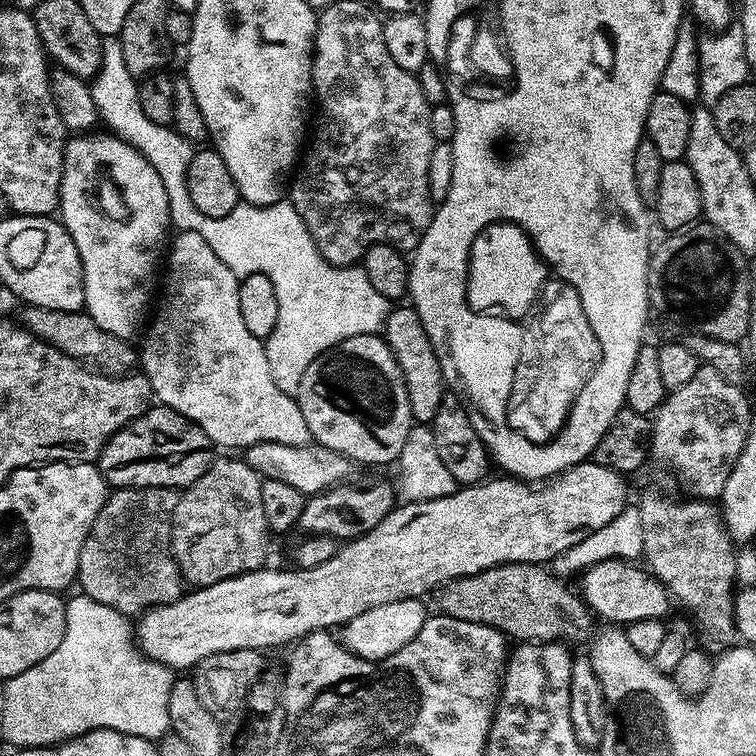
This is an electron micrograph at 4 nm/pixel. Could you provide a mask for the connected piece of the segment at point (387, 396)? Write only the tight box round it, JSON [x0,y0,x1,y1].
[294,334,414,465]

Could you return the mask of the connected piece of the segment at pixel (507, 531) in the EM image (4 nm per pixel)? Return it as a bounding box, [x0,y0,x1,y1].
[134,462,629,670]

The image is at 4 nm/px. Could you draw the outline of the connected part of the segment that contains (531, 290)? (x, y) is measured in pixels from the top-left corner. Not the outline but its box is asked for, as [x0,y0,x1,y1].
[464,216,550,321]

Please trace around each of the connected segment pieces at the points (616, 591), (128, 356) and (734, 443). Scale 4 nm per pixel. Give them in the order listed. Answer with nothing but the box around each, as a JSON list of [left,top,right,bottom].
[[578,560,670,626],[22,306,137,378],[651,366,750,501]]

